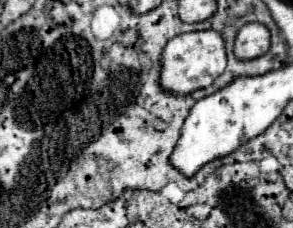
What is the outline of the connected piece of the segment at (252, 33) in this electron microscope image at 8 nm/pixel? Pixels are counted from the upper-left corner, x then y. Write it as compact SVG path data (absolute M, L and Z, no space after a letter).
M252 22L242 26L242 30L236 34L234 40L234 54L238 60L254 60L266 54L270 48L270 32L266 26Z

